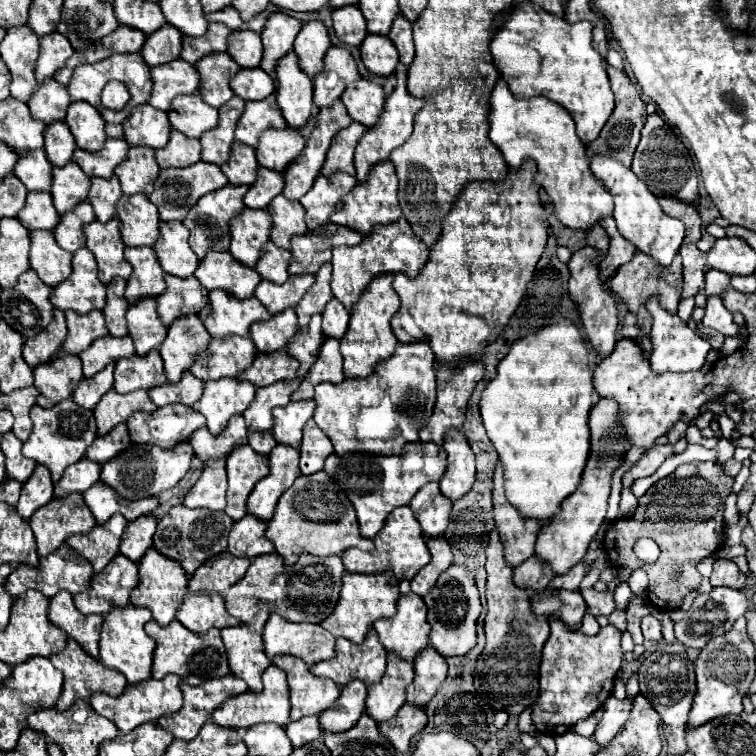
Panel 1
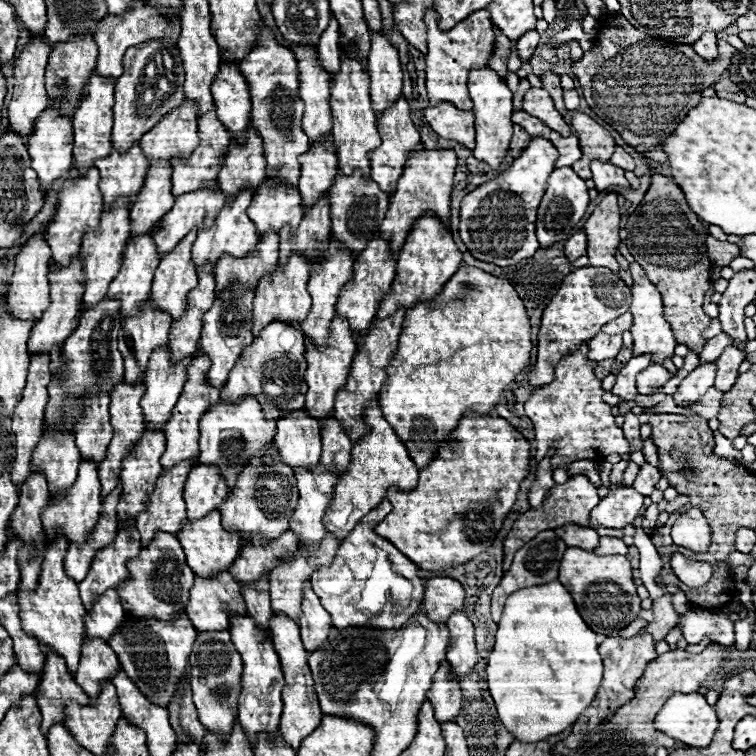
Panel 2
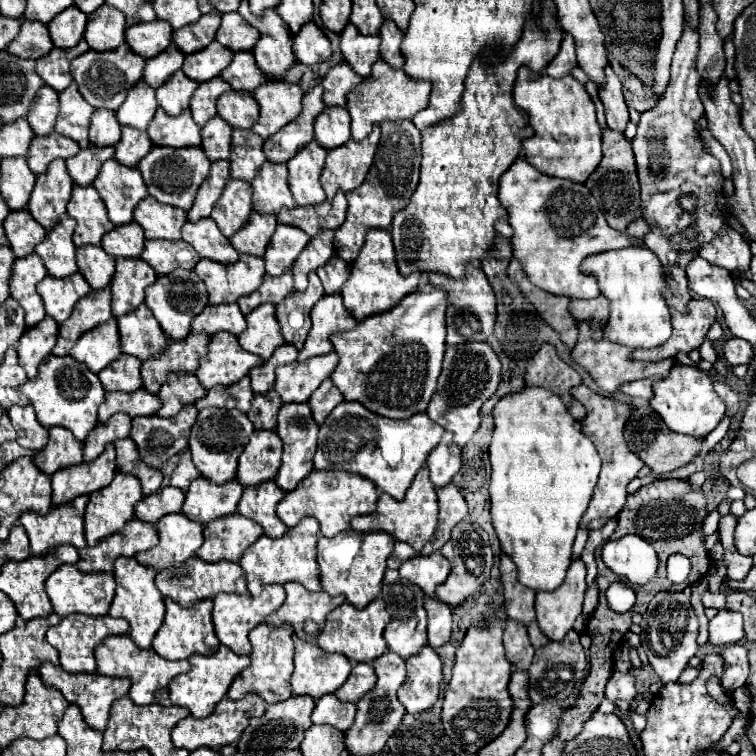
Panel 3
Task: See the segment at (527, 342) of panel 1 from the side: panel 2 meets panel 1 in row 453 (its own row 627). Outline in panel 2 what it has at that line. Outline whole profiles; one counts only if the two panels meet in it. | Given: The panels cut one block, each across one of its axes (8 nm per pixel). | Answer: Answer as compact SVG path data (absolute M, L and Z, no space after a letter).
M558 580L522 588L508 596L498 622L494 648L488 654L486 674L498 716L502 724L516 736L516 740L538 742L576 722L584 708L594 700L602 680L602 660L598 654L600 640L602 636L584 624L570 592Z

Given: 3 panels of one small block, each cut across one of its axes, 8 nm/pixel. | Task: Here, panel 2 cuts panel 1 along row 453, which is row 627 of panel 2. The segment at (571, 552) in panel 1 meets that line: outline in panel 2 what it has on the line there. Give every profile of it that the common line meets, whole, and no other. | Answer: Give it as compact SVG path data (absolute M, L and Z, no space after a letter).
M570 546L560 562L558 580L568 588L568 592L572 594L578 606L580 616L596 634L612 636L624 630L642 610L640 596L636 594L636 586L632 578L630 560L622 554L598 556L594 552Z

